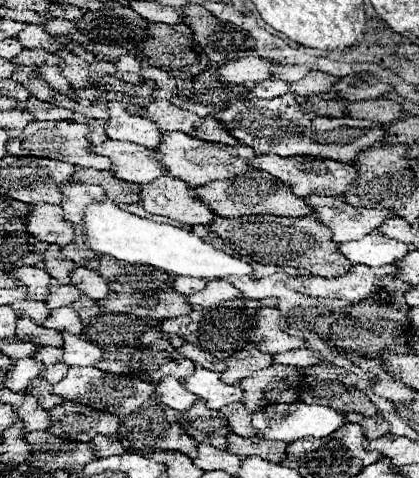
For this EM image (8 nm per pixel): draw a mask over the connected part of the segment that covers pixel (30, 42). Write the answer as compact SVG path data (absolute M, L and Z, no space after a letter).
M28 25L26 29L22 29L16 39L20 41L20 45L24 49L44 49L44 51L56 51L56 49L64 49L52 35L48 35L44 31L42 25Z

